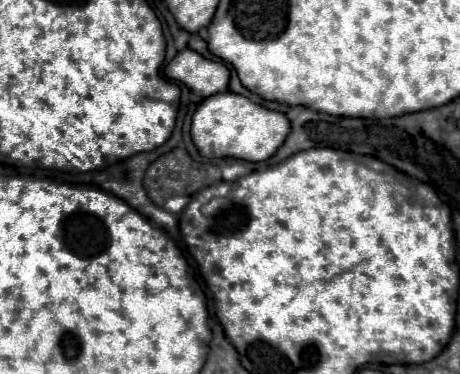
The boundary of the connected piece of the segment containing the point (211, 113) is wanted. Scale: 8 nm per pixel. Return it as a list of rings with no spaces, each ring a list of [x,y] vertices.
[[[221,92],[205,98],[193,114],[191,136],[205,158],[241,158],[247,162],[263,162],[271,158],[291,132],[291,122],[283,112],[269,110],[233,92]]]

